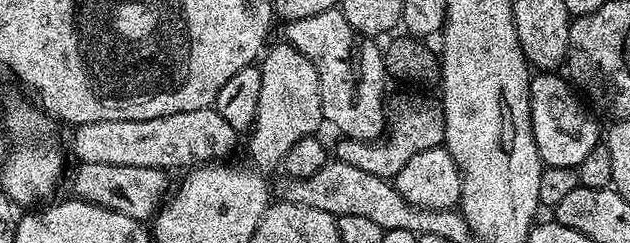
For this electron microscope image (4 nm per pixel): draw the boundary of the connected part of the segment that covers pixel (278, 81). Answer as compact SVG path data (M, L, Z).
M289 44L273 45L261 57L261 99L257 99L257 115L247 141L247 153L259 169L271 169L274 165L276 168L297 139L318 134L319 125L324 124L319 80L313 63Z

